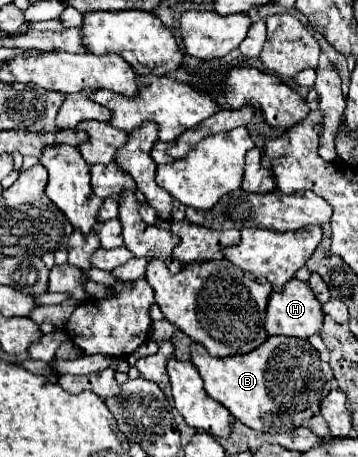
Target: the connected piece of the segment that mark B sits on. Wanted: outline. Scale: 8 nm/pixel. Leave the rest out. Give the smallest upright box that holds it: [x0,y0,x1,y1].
[191,336,333,432]

